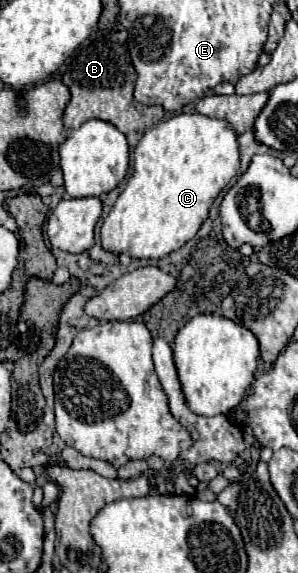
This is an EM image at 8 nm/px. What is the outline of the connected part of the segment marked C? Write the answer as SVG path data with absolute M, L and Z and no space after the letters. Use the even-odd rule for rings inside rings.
M180 113L160 121L134 149L134 173L100 229L102 247L138 259L170 255L198 233L210 205L238 169L238 137L228 121L200 113Z

